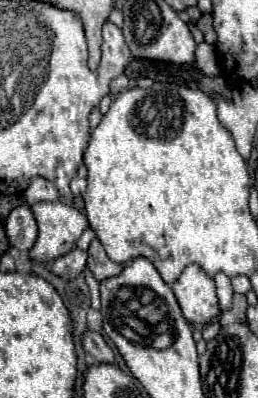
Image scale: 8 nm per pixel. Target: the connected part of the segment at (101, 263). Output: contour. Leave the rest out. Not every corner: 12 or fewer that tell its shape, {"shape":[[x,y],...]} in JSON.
{"shape":[[98,238],[88,248],[88,268],[96,280],[122,272],[122,264],[112,262]]}

